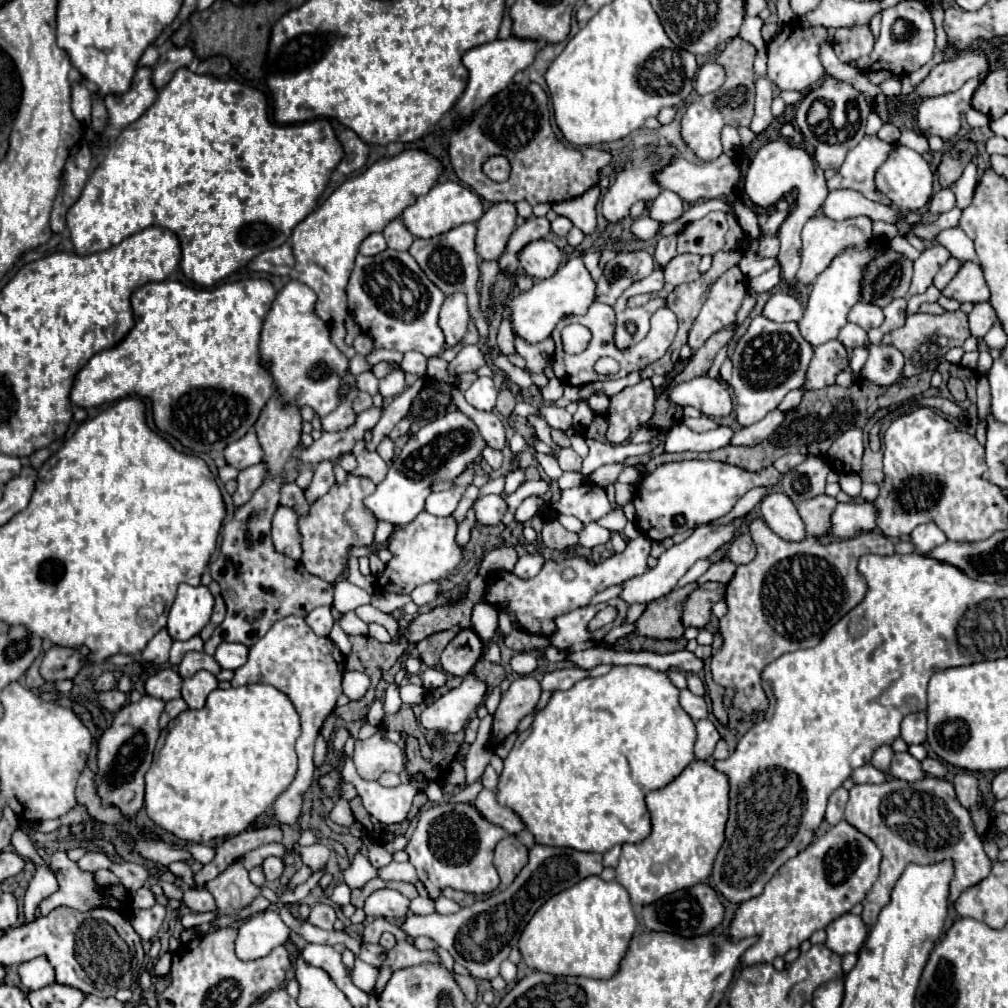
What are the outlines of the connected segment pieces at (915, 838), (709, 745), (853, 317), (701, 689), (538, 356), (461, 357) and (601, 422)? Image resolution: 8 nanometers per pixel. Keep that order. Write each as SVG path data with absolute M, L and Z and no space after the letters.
M924 776L918 782L906 780L888 780L884 784L862 784L852 786L850 800L846 804L844 820L856 826L862 834L870 836L882 850L880 876L872 890L862 900L864 912L862 920L866 926L872 926L878 918L878 912L890 900L890 890L894 882L904 872L906 864L932 864L944 858L956 862L956 874L950 882L950 900L954 902L962 890L990 874L992 862L982 850L982 840L974 830L970 812L958 802L954 786L944 778Z
M698 720L696 730L698 730L698 738L694 744L694 760L706 760L712 756L714 746L720 740L720 734L710 720Z
M864 302L854 304L850 314L848 314L848 322L854 322L864 330L878 328L882 324L882 320L884 320L882 310L878 306L874 306L874 304L864 304Z
M696 674L687 675L687 687L695 695L704 697L706 693L705 683Z
M514 334L514 348L516 352L526 360L526 372L528 374L544 374L546 366L552 366L552 356L556 352L556 344L552 340L552 336L548 336L542 342L530 344L524 338L520 338L518 334Z
M464 346L458 350L456 358L452 362L448 362L448 372L452 378L456 378L464 372L474 372L482 364L486 364L482 348L480 346Z
M594 416L592 424L584 430L584 436L586 438L594 438L594 440L600 440L600 442L606 442L606 418L604 416Z

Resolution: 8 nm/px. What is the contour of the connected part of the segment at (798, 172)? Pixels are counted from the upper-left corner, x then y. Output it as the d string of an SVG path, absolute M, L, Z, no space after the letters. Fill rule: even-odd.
M774 140L772 144L766 144L760 148L758 152L760 156L754 156L748 172L744 176L744 190L748 194L748 198L758 204L758 206L772 206L776 204L786 192L796 190L796 206L790 210L788 218L782 222L780 230L778 230L778 240L780 240L780 268L782 268L782 276L784 280L792 286L794 284L794 274L798 270L800 264L800 232L804 228L804 224L816 214L816 210L822 206L822 202L828 196L826 190L826 180L822 170L818 168L818 164L814 164L814 158L802 148L802 146L794 146L788 140Z

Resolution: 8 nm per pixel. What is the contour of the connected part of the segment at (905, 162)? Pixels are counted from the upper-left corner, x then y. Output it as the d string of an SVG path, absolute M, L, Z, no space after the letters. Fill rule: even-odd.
M896 144L888 154L886 162L876 172L876 186L882 194L890 198L890 202L900 210L918 210L928 204L932 196L932 170L930 164L914 150L904 144Z

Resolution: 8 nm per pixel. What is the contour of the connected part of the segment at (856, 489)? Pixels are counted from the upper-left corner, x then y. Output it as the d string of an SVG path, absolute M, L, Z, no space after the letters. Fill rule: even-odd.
M842 474L838 482L840 482L840 486L842 486L842 490L844 490L846 494L850 494L850 496L858 496L858 494L860 494L862 480L860 480L858 474Z

